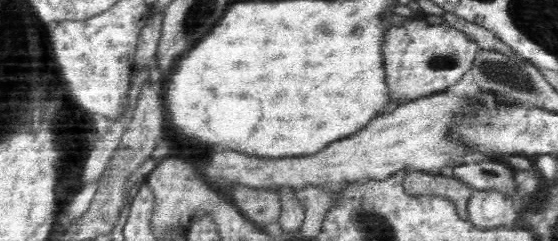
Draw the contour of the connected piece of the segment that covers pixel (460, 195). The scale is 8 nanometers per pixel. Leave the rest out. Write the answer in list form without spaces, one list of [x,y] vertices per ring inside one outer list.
[[[407,172],[404,175],[404,190],[413,196],[439,196],[453,203],[458,216],[468,219],[467,205],[473,188],[460,183],[453,177],[444,176],[441,173],[430,174],[429,172]]]

